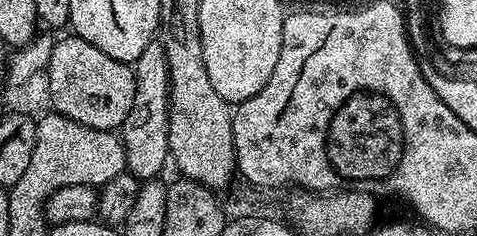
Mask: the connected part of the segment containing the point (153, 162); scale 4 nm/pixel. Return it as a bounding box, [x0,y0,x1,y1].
[120,38,170,182]

